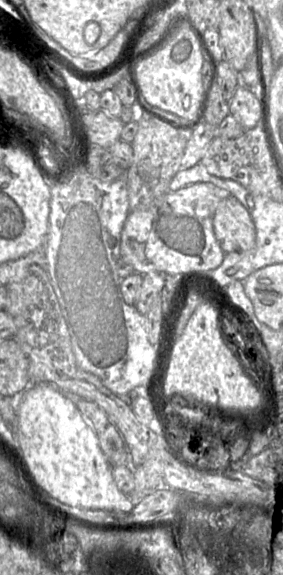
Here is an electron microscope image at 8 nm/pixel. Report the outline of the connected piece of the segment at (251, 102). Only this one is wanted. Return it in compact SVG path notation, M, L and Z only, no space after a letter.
M238 86L230 102L229 113L244 130L255 128L264 123L264 100L261 96L258 99L245 87Z

